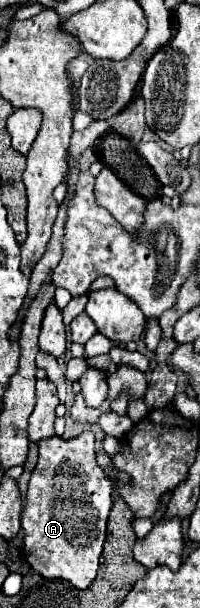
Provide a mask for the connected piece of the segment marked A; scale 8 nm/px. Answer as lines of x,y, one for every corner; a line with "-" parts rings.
91,431
69,441
57,435
41,439
39,461
31,473
27,505
21,513
21,527
25,529
23,555
31,569
45,579
65,579
77,589
87,589
97,575
107,517
113,505
111,481
107,481
95,457

